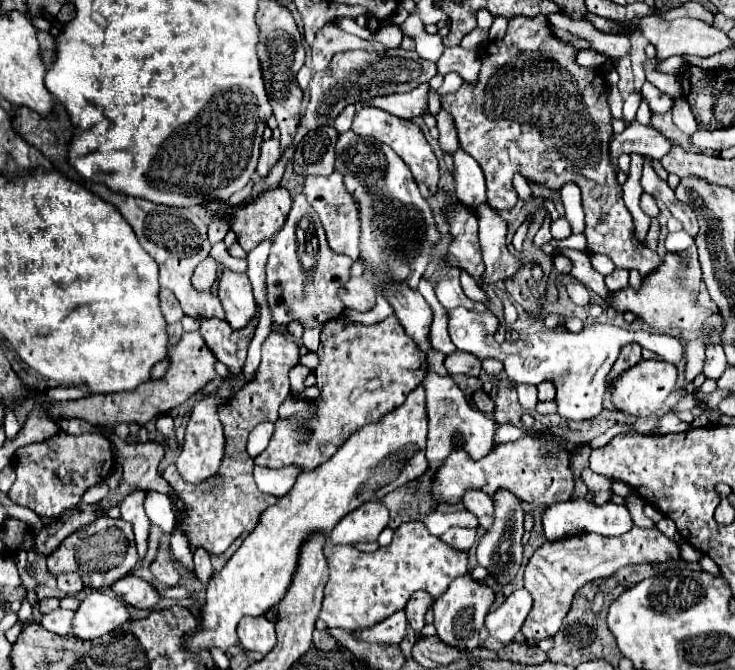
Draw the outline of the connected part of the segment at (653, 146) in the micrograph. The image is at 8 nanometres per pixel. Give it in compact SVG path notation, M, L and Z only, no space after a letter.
M639 122L627 126L621 134L611 134L611 160L615 162L621 154L643 154L653 158L663 158L663 154L669 152L673 146L671 140L667 140L659 130L651 126L643 126Z

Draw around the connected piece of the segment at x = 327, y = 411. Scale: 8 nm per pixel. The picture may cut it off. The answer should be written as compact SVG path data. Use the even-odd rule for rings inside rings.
M347 314L333 318L321 328L321 344L317 350L319 364L315 368L319 396L313 402L315 414L307 422L309 436L307 442L299 434L295 418L279 418L275 422L275 432L267 450L263 450L257 458L257 466L281 468L281 466L299 466L301 472L311 472L323 462L327 462L339 446L361 426L379 422L389 410L395 410L407 394L417 388L427 370L423 364L423 356L419 348L407 338L403 326L395 316L379 324L347 324ZM371 378L379 378L379 386L365 386Z

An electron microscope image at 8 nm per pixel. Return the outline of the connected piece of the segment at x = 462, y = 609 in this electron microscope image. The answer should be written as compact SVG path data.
M469 574L455 578L447 592L433 600L433 614L435 614L435 628L437 636L455 646L465 650L475 650L479 646L479 630L483 626L483 618L489 612L491 604L495 600L495 590L479 580L473 580Z

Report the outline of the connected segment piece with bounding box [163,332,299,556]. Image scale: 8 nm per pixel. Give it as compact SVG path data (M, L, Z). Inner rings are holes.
M271 332L269 338L263 342L263 356L261 356L261 364L259 364L255 378L249 384L245 384L229 400L229 404L221 406L219 410L223 430L225 430L225 456L219 466L219 474L195 486L195 484L187 484L179 476L173 464L165 468L163 478L173 488L173 494L169 498L171 498L173 514L177 518L173 532L183 530L183 534L187 534L187 540L191 542L191 552L195 552L197 548L203 548L209 552L209 556L223 554L243 532L245 534L253 532L253 528L259 522L259 516L267 510L269 504L275 502L273 496L259 492L253 480L255 464L253 464L253 458L245 450L245 442L247 442L249 430L255 424L265 422L265 420L269 422L277 420L277 410L291 390L287 374L297 362L299 362L299 346L287 336ZM175 498L185 504L185 510L175 508Z

